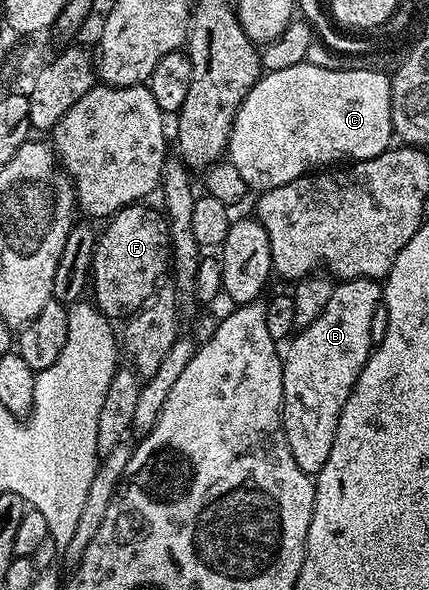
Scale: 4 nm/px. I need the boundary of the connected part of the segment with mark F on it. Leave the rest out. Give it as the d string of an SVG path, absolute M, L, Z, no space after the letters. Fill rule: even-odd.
M138 202L120 208L108 217L106 226L96 237L91 269L91 296L97 308L110 321L121 322L133 316L143 302L162 283L171 260L169 224L160 211ZM118 320L118 321L117 321Z

